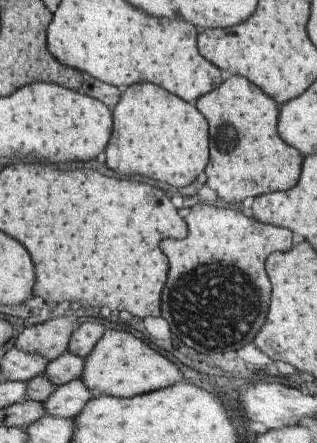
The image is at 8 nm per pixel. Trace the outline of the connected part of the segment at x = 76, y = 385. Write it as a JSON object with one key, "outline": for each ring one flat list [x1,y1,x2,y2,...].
{"outline":[[75,379,55,388,43,402,43,406,46,415,75,419,91,399,93,396,89,388,81,380]]}

